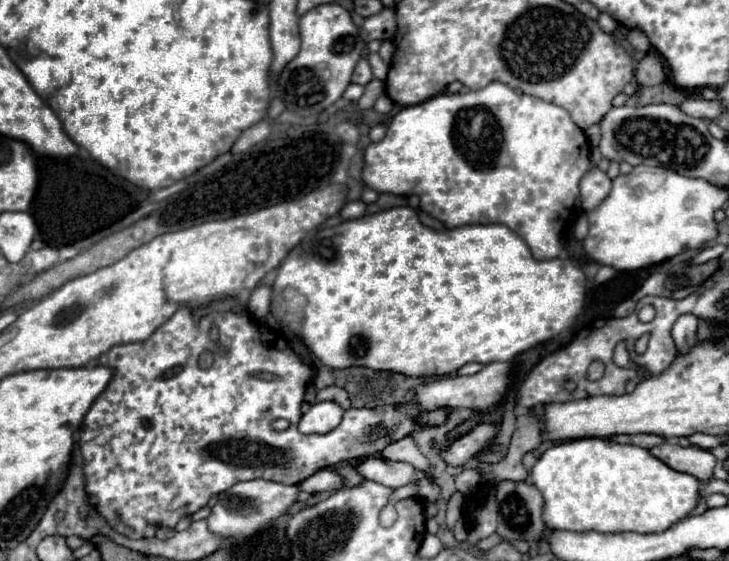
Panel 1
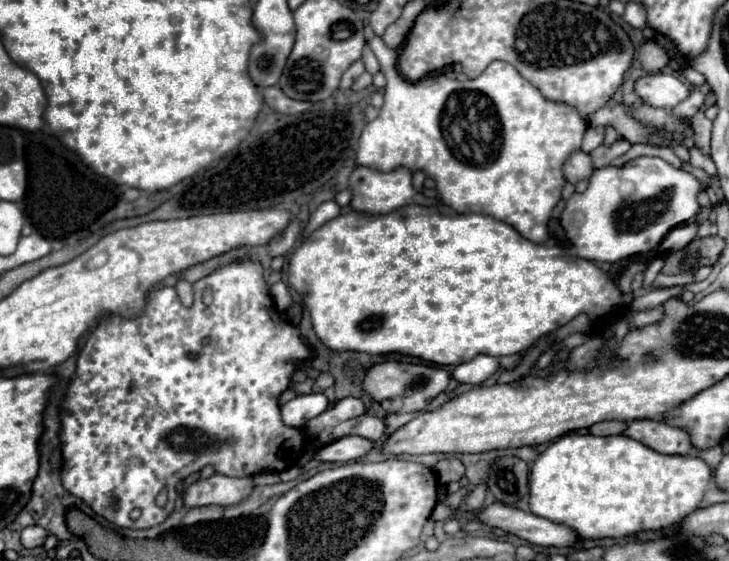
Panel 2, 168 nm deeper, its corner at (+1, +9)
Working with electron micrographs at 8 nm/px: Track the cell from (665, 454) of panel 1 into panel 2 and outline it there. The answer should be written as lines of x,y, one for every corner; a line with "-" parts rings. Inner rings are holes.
644,420
644,422
630,422
626,436
646,444
648,448
660,454
680,454
688,456
692,450
692,442
688,432
682,428
670,426
664,420

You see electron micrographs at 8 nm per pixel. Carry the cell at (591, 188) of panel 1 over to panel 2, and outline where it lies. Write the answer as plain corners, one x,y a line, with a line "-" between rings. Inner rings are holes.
576,152
564,164
564,178
572,184
578,184
580,180
590,180
594,170
596,168
592,164
592,158
586,152

